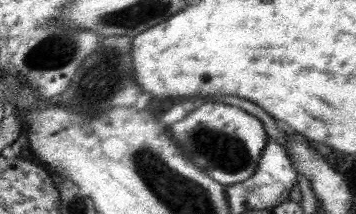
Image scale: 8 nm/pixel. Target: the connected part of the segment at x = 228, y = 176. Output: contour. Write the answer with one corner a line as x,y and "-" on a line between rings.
205,103
166,128
183,155
224,187
241,183
255,173
268,137
258,117
221,103

